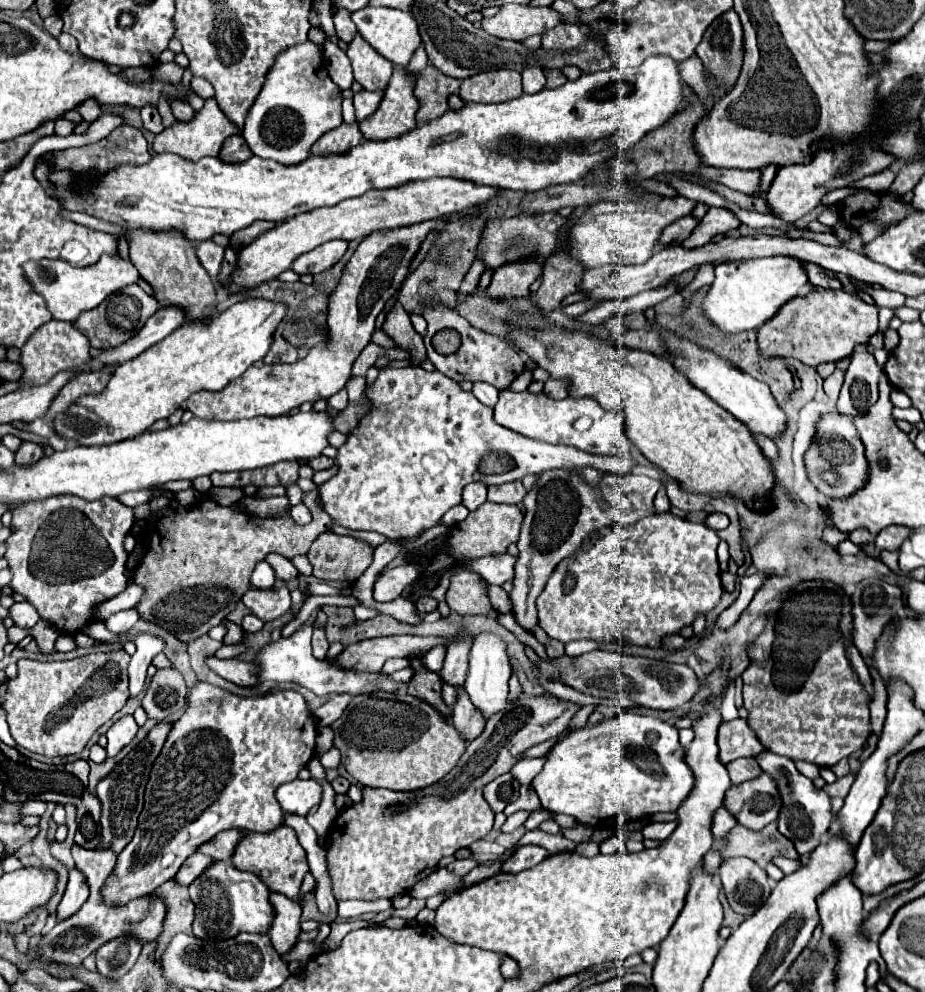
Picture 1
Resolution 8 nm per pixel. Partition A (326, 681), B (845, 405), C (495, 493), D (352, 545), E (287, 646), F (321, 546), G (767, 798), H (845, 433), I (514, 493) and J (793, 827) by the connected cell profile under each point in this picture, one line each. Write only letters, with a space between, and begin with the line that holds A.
A E
B
C I
D F
G
H
J

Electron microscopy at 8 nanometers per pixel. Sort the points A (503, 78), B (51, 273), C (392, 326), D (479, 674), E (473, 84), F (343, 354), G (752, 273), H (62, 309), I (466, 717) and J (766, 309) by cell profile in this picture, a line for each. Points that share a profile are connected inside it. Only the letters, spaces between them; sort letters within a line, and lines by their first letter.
A E
B H
C
D
F
G J
I

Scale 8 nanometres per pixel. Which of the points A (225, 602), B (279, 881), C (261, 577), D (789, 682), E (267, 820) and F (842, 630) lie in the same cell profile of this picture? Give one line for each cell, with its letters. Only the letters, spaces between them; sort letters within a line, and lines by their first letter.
A
B
C
D F
E

